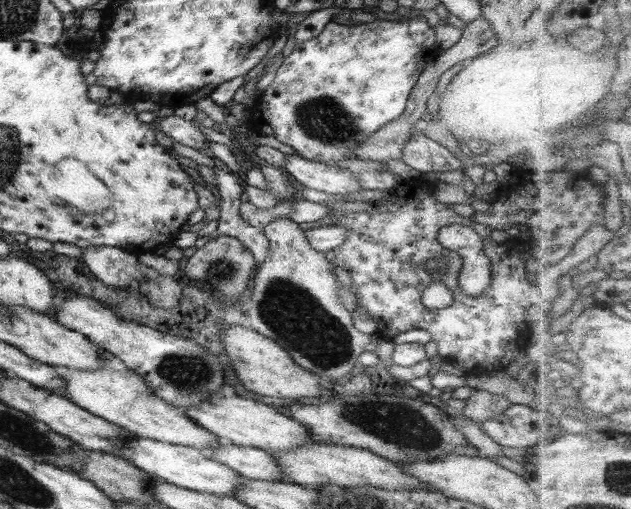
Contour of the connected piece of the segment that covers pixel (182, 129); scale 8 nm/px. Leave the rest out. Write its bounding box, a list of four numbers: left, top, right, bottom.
[154,115,210,148]

